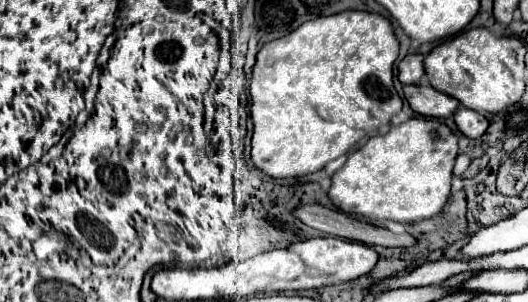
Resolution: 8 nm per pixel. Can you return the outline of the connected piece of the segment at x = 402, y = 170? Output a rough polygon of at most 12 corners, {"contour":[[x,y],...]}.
{"contour":[[411,118],[333,174],[345,212],[401,224],[449,198],[457,136]]}

